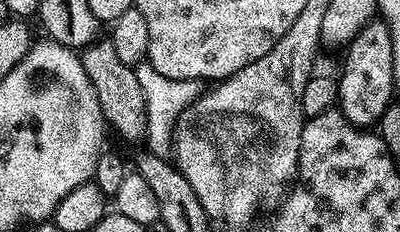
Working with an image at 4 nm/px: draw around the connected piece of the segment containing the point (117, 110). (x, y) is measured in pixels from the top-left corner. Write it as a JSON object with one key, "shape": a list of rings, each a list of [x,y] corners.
{"shape":[[[106,37],[91,43],[81,52],[80,58],[84,65],[84,73],[88,73],[88,81],[92,81],[96,101],[100,101],[103,120],[109,126],[110,123],[114,126],[116,134],[123,135],[126,139],[141,140],[146,134],[146,102],[144,91],[140,89],[137,70],[120,61],[116,48]]]}

